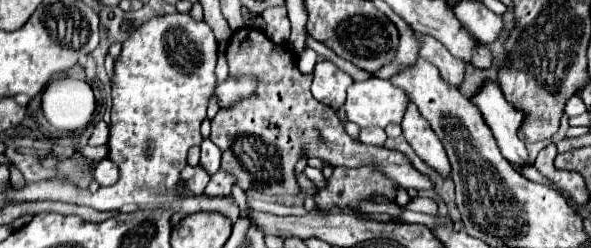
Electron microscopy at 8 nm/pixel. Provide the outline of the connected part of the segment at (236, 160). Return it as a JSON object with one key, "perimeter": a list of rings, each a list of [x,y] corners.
{"perimeter":[[[242,28],[232,34],[228,44],[230,74],[254,74],[258,78],[258,90],[248,100],[242,100],[234,108],[220,110],[212,120],[210,140],[222,152],[222,170],[236,174],[242,190],[256,188],[270,196],[294,196],[298,194],[298,182],[294,166],[304,154],[306,158],[320,158],[330,166],[364,166],[364,162],[380,162],[384,174],[396,178],[402,188],[430,190],[432,182],[416,172],[404,154],[386,150],[380,146],[366,146],[352,140],[338,120],[336,112],[320,102],[310,92],[312,76],[300,74],[296,68],[296,56],[288,48],[274,48],[276,44],[266,38],[258,28]]]}

